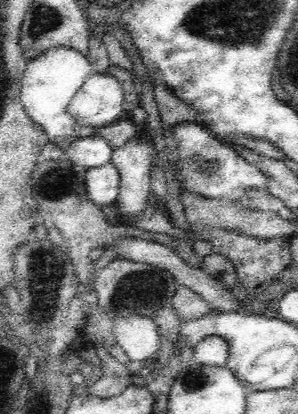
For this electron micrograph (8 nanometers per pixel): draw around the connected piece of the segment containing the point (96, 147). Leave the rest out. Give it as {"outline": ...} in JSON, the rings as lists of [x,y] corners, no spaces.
{"outline":[[[91,135],[86,137],[77,137],[75,138],[66,149],[67,153],[69,153],[69,157],[67,159],[71,159],[73,163],[77,163],[77,165],[83,165],[86,168],[99,167],[104,163],[110,161],[110,157],[112,155],[112,149],[110,148],[109,142],[103,137],[91,137]]]}

